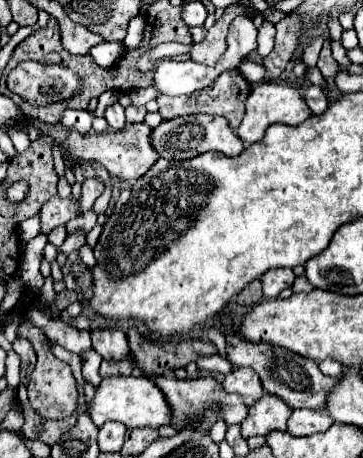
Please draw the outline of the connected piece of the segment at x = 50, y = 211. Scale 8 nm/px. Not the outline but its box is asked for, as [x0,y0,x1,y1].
[37,178,99,234]

